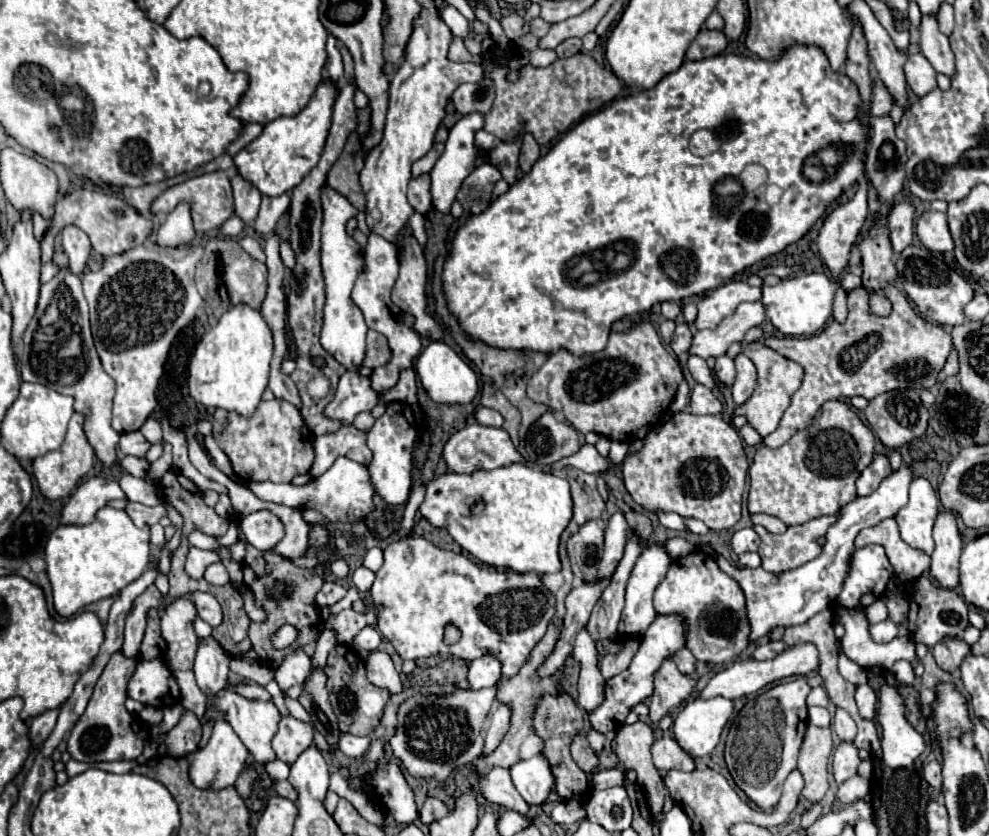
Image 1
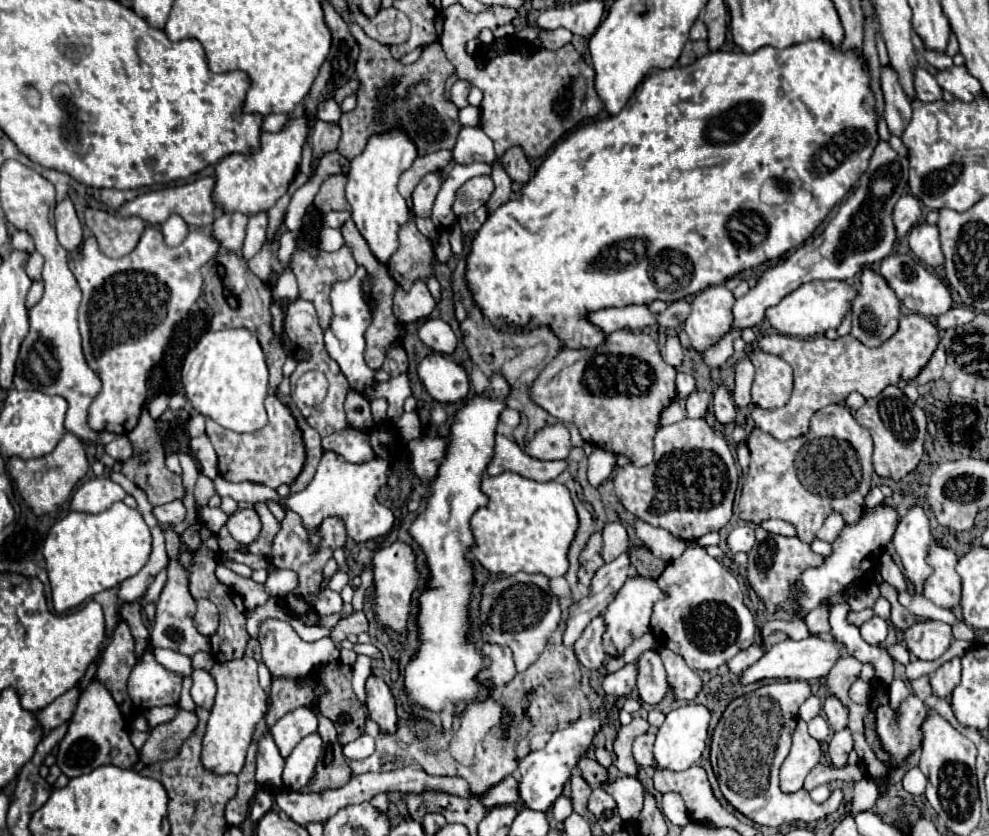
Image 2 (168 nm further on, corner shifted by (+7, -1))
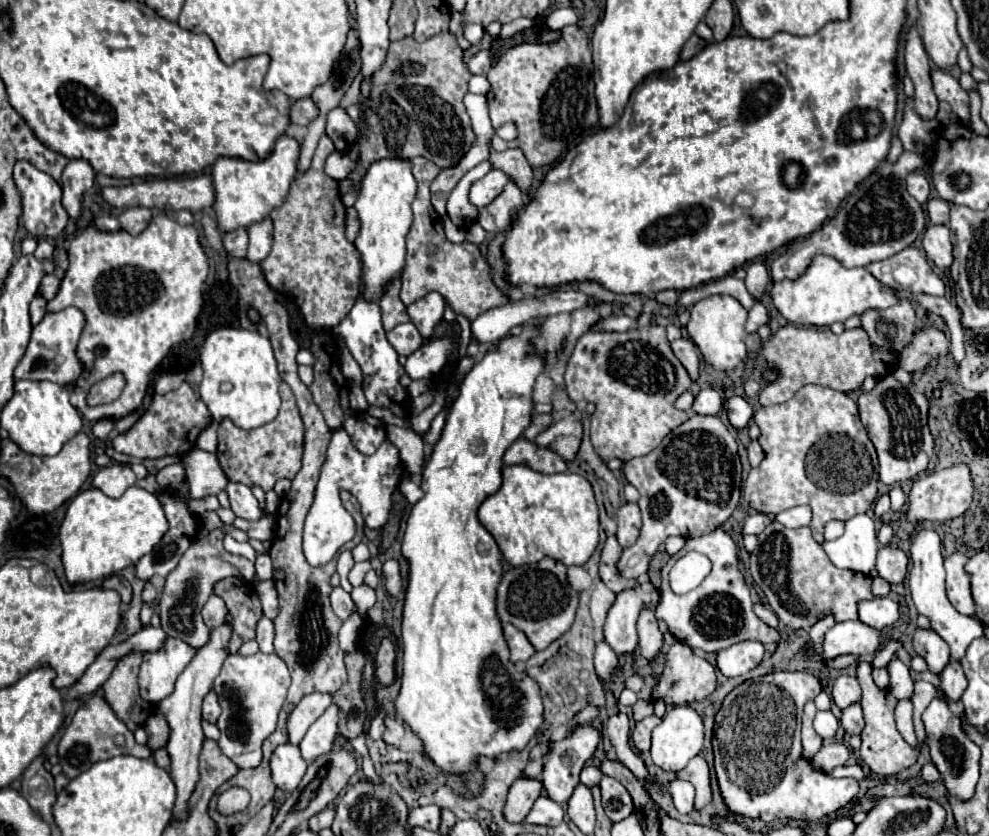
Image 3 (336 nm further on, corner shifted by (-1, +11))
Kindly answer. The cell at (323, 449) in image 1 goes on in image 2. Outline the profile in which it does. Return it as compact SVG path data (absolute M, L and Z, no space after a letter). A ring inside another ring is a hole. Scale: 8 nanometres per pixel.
M345 427L329 437L323 437L321 445L323 451L335 451L349 463L365 463L375 457L367 433L353 427Z

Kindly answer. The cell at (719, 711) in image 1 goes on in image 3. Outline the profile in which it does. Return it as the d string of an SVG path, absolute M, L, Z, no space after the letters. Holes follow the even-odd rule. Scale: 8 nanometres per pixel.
M689 705L671 707L671 711L665 713L665 719L661 719L661 723L653 729L651 759L659 769L667 773L677 773L679 769L685 769L687 763L701 753L701 749L703 749L703 719Z

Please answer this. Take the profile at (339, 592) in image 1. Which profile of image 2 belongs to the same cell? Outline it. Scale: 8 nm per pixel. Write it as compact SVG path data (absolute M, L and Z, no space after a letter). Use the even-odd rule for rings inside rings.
M331 589L319 591L319 597L315 599L315 611L317 613L327 615L327 613L335 613L335 611L341 611L341 609L343 609L343 601L341 601L339 593L335 593Z

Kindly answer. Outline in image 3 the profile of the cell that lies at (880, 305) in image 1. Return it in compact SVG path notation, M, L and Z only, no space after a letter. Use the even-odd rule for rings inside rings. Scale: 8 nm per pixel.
M901 299L889 309L871 309L861 315L863 329L867 331L871 343L891 349L897 357L913 341L917 333L917 315L907 299Z

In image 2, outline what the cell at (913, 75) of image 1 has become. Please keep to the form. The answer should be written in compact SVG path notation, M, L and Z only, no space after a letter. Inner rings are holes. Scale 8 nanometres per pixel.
M923 67L915 69L913 87L915 87L917 99L921 99L921 101L937 101L937 99L941 99L941 87L937 85L935 77Z

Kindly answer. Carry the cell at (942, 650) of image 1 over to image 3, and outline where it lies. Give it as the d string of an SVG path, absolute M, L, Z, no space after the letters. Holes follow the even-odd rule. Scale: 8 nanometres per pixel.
M951 661L943 669L943 673L939 677L941 677L941 685L939 687L945 693L945 697L949 701L959 701L961 695L963 695L963 691L965 691L965 687L967 687L967 679L963 675L961 665L957 661Z

